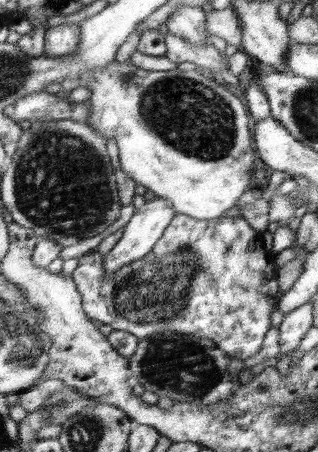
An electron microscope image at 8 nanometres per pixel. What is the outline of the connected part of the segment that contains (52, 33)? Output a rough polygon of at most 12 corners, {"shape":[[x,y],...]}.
{"shape":[[79,24],[48,28],[46,56],[67,57],[80,44]]}

